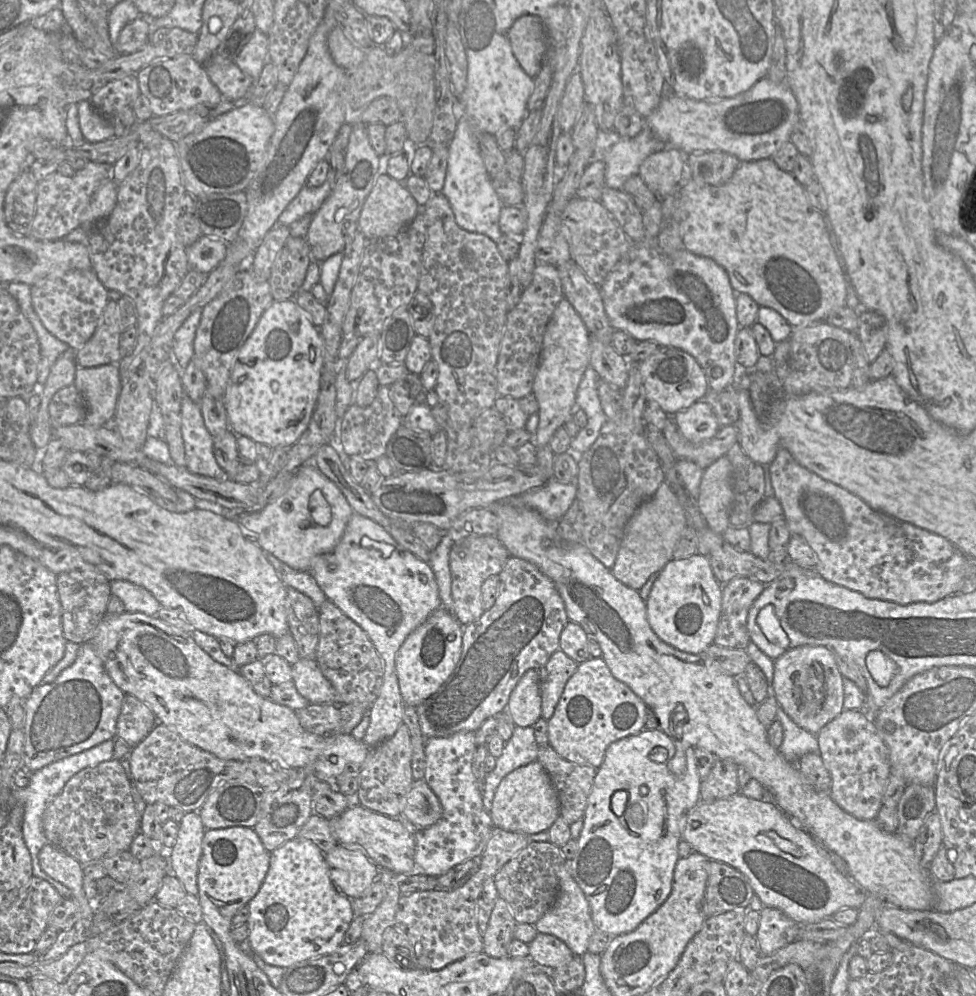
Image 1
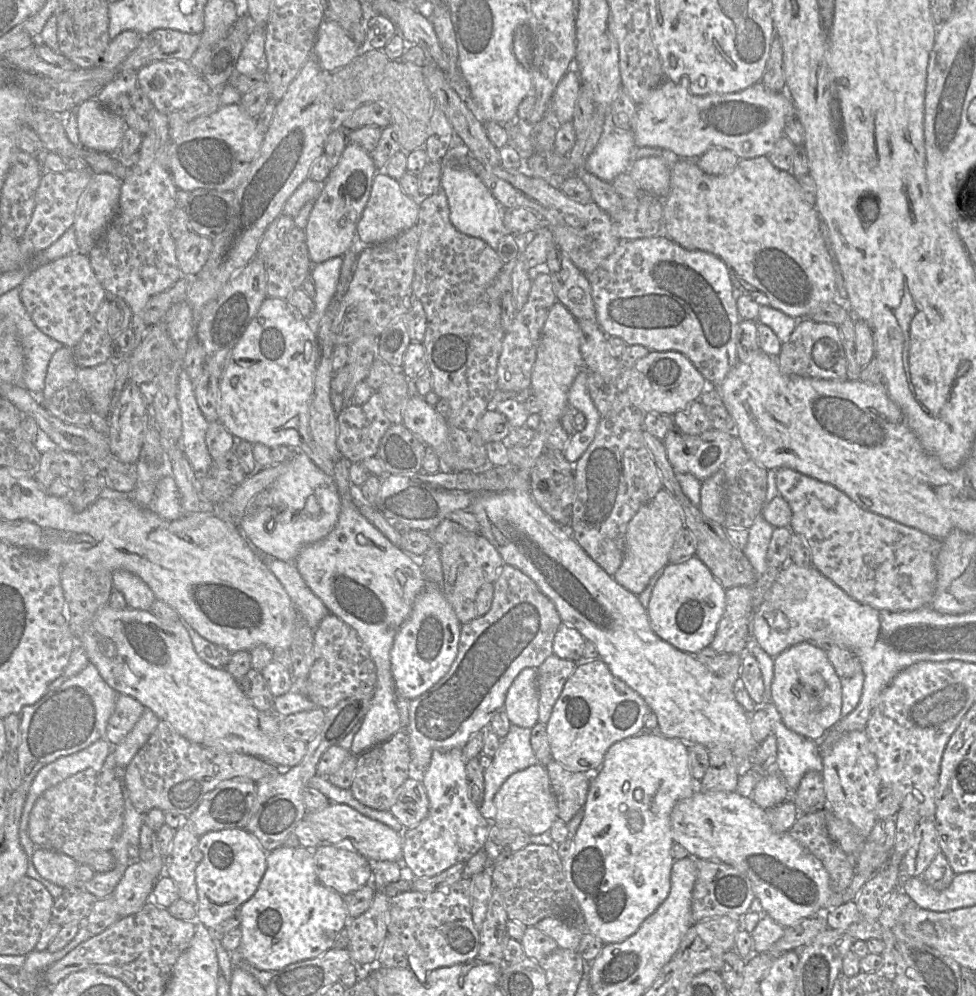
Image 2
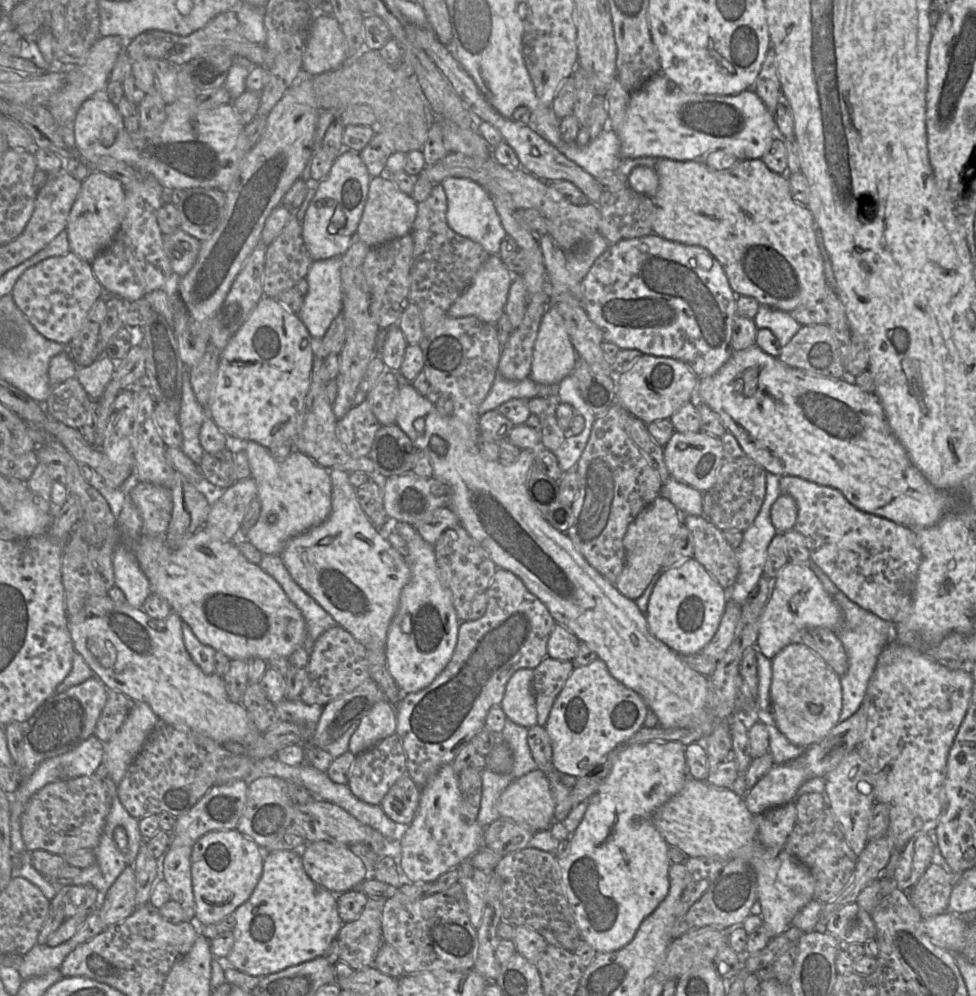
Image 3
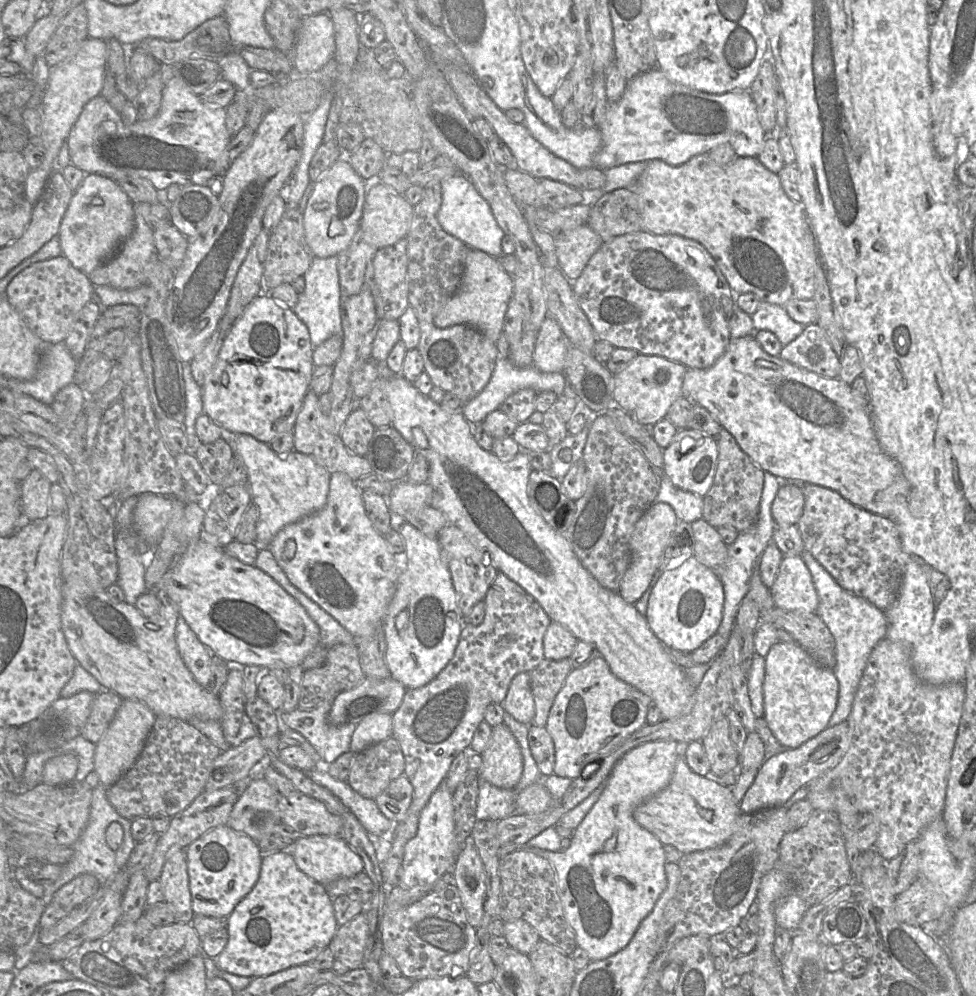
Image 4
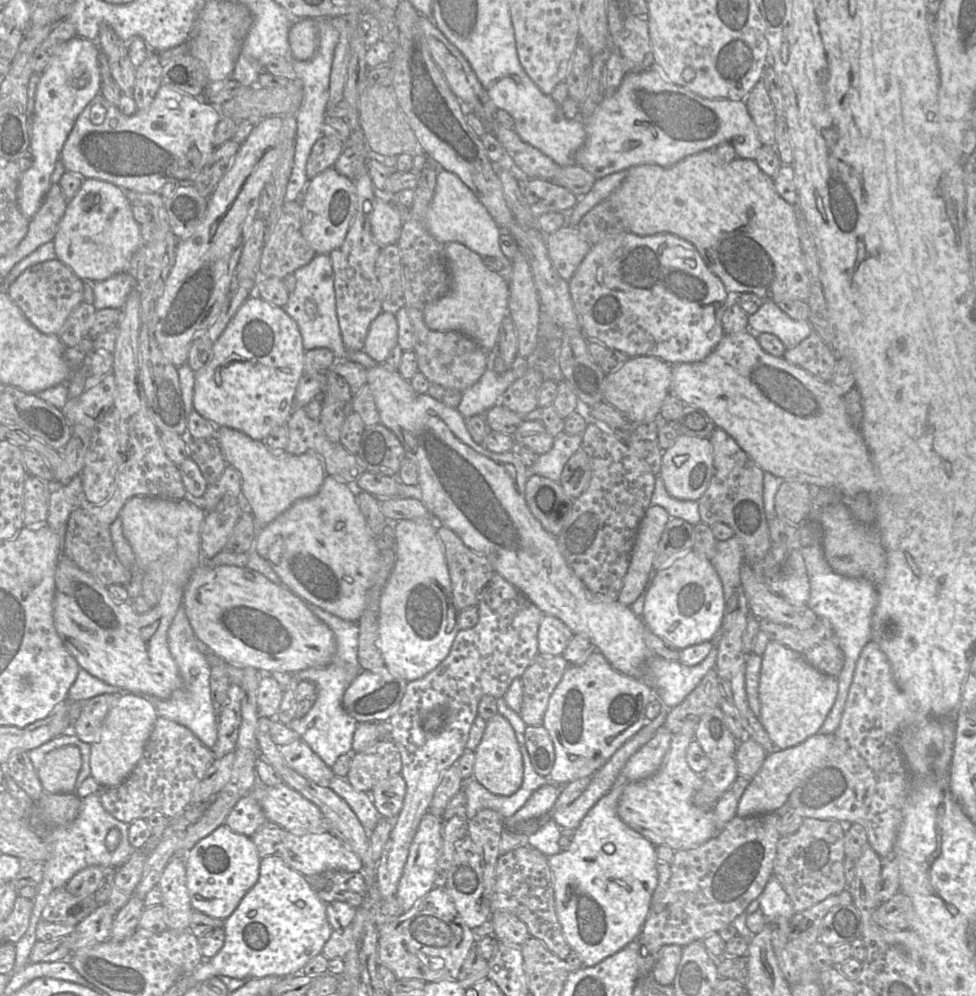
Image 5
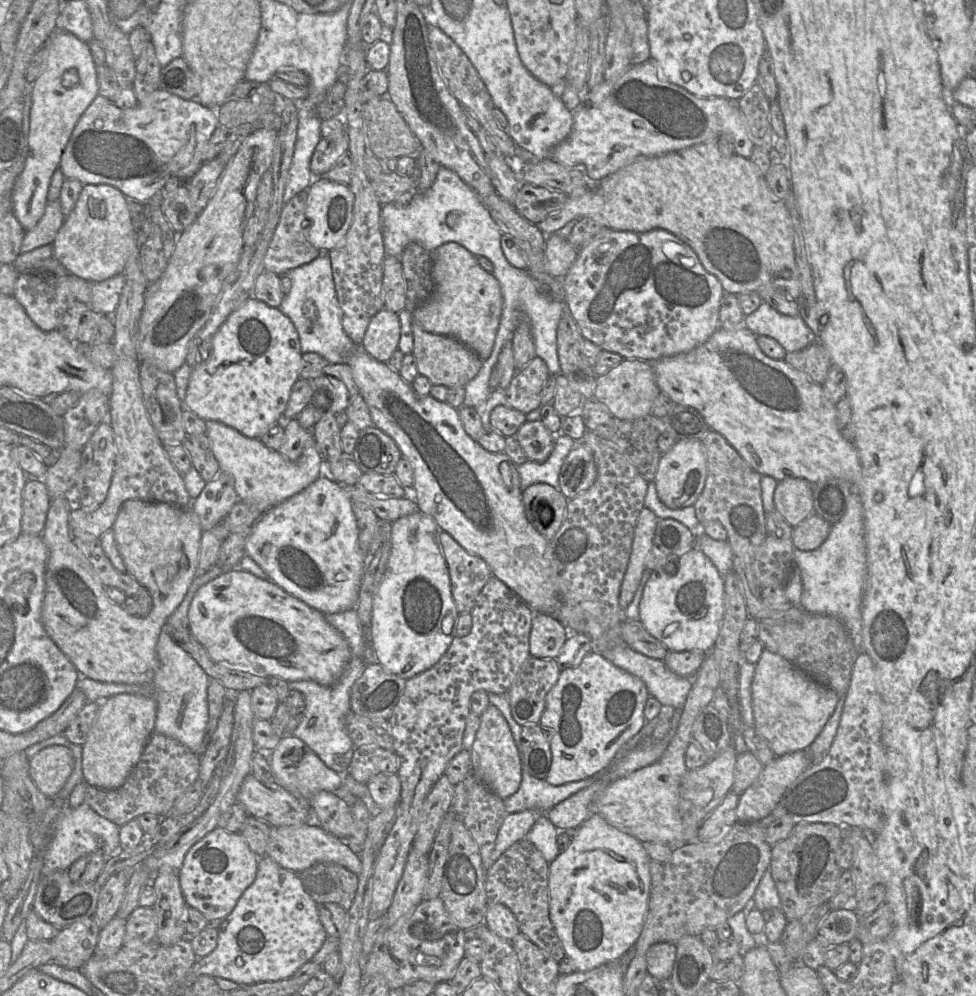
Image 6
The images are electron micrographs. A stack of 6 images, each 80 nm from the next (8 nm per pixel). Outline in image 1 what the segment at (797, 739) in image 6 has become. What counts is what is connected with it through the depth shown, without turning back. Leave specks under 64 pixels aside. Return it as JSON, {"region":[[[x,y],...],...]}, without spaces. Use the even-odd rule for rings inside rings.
{"region":[[[803,645],[788,650],[774,660],[771,693],[780,708],[799,727],[817,735],[844,710],[843,679],[831,649],[820,645]]]}

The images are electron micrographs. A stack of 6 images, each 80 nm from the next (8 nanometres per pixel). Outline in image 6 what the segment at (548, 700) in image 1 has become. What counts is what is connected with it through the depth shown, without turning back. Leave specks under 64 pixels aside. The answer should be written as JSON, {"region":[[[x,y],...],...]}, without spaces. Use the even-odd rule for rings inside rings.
{"region":[[[529,657],[526,660],[506,693],[512,716],[519,725],[540,722],[546,696],[557,683],[561,671],[556,659]]]}

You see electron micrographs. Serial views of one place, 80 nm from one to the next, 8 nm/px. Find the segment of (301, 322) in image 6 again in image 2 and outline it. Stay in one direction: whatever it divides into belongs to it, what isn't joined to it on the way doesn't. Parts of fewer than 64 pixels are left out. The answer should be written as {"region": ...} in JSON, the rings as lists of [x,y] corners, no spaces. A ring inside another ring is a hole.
{"region":[[[334,257],[320,264],[312,266],[311,279],[315,286],[314,312],[306,318],[311,330],[316,334],[319,323],[336,294],[338,281],[340,278],[342,257]]]}

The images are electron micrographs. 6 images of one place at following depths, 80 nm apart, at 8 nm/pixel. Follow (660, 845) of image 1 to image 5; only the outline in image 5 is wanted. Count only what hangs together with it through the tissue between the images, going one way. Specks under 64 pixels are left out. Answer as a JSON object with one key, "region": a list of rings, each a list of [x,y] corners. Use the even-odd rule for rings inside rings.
{"region":[[[664,726],[630,757],[618,780],[582,819],[576,828],[571,845],[566,850],[548,857],[553,875],[555,910],[564,937],[581,958],[584,967],[592,967],[619,952],[631,941],[638,939],[651,907],[651,898],[658,884],[656,846],[628,827],[618,816],[617,808],[627,783],[646,779],[655,774],[668,752],[673,734]]]}

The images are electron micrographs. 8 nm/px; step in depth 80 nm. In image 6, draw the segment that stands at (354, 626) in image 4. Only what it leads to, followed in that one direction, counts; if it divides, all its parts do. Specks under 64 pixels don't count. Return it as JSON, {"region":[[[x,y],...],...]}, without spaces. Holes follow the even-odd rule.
{"region":[[[319,477],[302,491],[262,514],[247,535],[246,554],[263,569],[271,581],[324,615],[355,609],[365,570],[352,506],[353,502],[345,486],[331,477]]]}

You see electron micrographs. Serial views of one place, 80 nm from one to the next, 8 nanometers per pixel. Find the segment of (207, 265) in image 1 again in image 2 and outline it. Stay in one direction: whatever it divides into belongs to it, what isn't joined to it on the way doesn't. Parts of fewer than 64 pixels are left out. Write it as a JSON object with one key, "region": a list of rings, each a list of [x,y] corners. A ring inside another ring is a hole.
{"region":[[[189,231],[176,243],[176,257],[182,275],[196,275],[207,262],[212,250],[212,239]]]}

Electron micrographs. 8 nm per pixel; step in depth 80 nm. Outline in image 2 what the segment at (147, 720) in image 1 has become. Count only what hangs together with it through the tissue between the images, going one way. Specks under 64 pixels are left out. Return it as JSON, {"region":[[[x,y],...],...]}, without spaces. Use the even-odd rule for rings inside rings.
{"region":[[[119,693],[107,724],[105,739],[112,746],[119,744],[133,729],[144,710],[145,707],[136,699]]]}

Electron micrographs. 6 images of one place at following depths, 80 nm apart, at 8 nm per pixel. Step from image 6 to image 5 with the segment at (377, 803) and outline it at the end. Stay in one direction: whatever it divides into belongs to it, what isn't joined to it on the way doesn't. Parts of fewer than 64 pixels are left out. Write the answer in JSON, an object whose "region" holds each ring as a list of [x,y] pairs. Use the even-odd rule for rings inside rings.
{"region":[[[401,774],[394,775],[375,785],[370,794],[381,817],[394,820],[403,806],[406,782]]]}

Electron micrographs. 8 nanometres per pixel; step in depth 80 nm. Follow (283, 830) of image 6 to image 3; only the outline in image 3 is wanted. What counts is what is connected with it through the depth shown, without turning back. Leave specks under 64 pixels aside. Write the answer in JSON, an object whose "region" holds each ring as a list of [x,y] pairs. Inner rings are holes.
{"region":[[[307,842],[301,857],[309,877],[336,895],[356,888],[369,876],[362,859],[344,844]]]}

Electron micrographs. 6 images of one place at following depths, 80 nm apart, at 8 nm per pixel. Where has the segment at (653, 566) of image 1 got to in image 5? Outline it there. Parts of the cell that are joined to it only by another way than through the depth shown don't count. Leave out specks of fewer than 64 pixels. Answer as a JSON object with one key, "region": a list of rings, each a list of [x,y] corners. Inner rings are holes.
{"region":[[[650,505],[642,518],[631,554],[628,571],[623,580],[623,586],[618,601],[628,607],[642,593],[651,570],[662,533],[670,516],[661,506]]]}

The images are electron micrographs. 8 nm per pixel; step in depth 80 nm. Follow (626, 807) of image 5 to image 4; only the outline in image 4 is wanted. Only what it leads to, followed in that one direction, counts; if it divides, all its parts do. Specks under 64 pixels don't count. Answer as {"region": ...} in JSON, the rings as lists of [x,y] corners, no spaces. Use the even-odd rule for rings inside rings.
{"region":[[[681,746],[681,755],[677,759],[677,762],[674,767],[673,775],[672,775],[671,781],[668,784],[668,786],[665,787],[660,792],[658,792],[657,794],[655,794],[654,796],[650,797],[648,800],[646,800],[642,804],[640,804],[634,810],[633,817],[634,817],[634,820],[641,827],[645,828],[646,830],[651,832],[654,836],[656,836],[662,844],[671,845],[671,846],[675,847],[681,854],[687,854],[687,853],[694,852],[694,851],[700,851],[700,850],[705,850],[705,849],[709,849],[709,848],[714,848],[714,847],[717,847],[717,846],[723,844],[724,842],[726,842],[733,833],[734,824],[735,824],[738,816],[741,814],[741,811],[739,808],[739,803],[734,798],[731,787],[721,785],[721,784],[717,783],[713,777],[701,776],[697,773],[693,772],[690,769],[690,767],[688,766],[688,764],[686,763],[684,757],[682,755],[682,747],[683,746]]]}

